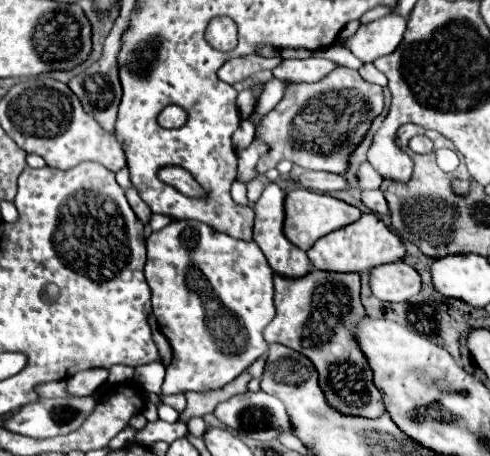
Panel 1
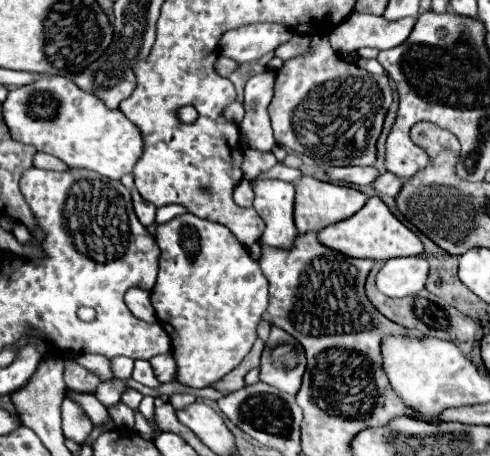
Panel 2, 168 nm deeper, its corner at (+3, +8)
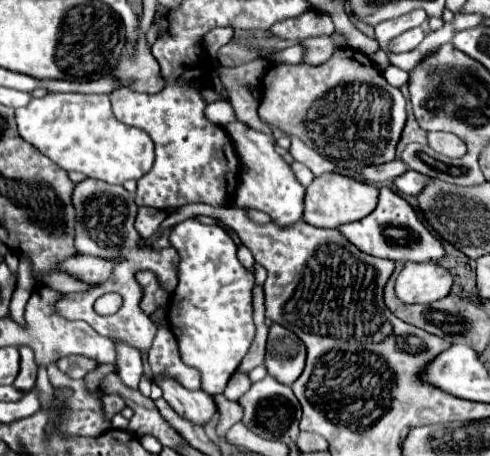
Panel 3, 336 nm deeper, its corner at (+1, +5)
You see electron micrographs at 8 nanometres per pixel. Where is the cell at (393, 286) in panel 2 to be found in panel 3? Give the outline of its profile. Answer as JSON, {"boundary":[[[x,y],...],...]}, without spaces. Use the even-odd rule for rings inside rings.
{"boundary":[[[404,263],[404,269],[398,273],[396,277],[396,285],[394,285],[394,291],[396,291],[396,297],[404,303],[432,303],[436,299],[442,299],[450,293],[450,287],[452,287],[452,275],[440,267],[438,263]]]}

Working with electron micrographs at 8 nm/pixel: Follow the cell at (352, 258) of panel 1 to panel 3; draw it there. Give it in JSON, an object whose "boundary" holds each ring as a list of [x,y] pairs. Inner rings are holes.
{"boundary":[[[380,187],[378,205],[368,217],[354,221],[350,225],[342,225],[342,227],[338,227],[338,231],[342,231],[342,235],[346,235],[346,239],[350,239],[350,243],[354,243],[364,253],[374,255],[374,257],[382,257],[382,259],[436,261],[444,255],[440,241],[422,225],[416,211],[400,195],[396,195],[388,187]],[[390,235],[394,235],[394,237],[390,237]]]}

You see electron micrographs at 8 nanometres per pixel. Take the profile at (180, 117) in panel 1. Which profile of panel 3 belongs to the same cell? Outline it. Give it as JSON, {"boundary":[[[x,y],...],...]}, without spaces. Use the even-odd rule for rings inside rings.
{"boundary":[[[216,101],[209,103],[204,110],[205,117],[212,123],[225,127],[236,116],[228,101]]]}

